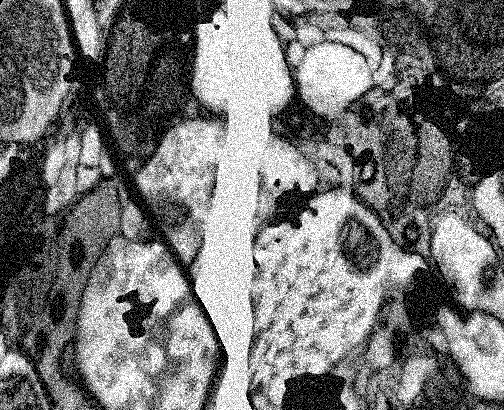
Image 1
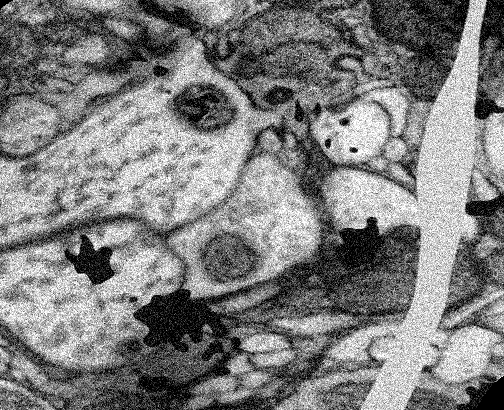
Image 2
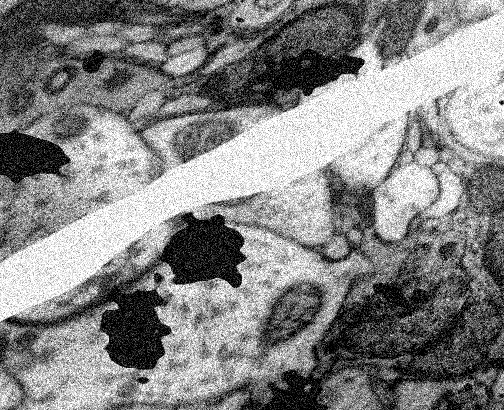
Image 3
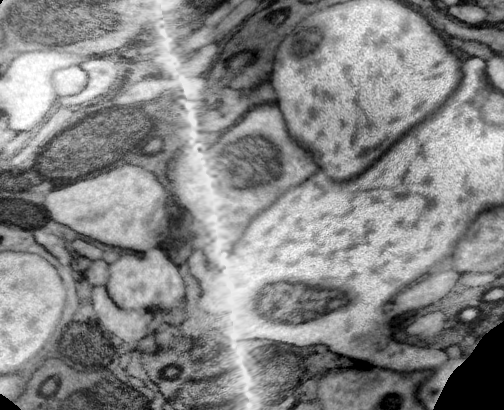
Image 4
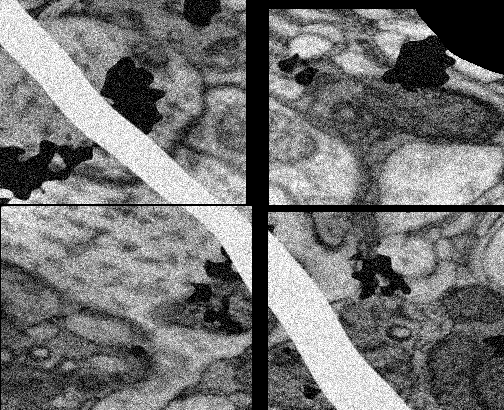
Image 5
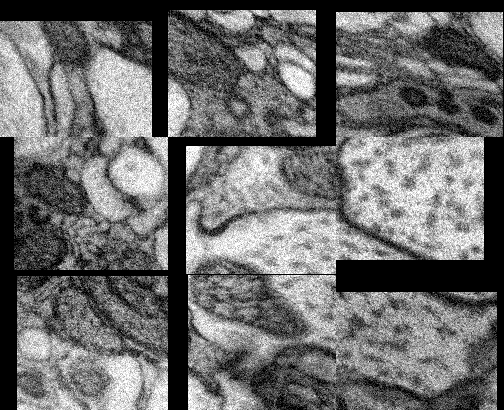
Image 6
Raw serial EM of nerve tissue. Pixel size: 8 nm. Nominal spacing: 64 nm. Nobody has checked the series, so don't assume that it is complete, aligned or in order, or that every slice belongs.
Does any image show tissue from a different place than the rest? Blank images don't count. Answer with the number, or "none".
none

